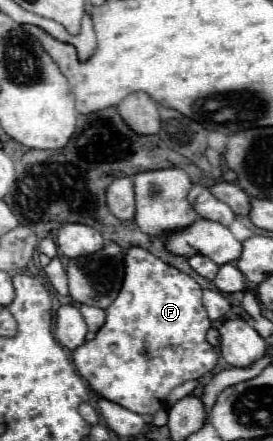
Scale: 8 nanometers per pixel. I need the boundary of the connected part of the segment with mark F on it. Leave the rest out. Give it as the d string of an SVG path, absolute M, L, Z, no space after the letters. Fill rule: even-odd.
M132 246L124 252L124 282L118 298L106 308L104 326L96 332L94 340L84 342L72 352L72 360L96 394L136 414L152 416L164 406L172 388L188 380L198 380L216 368L218 352L206 342L210 324L212 322L202 304L200 284L192 276L162 262L152 252Z

